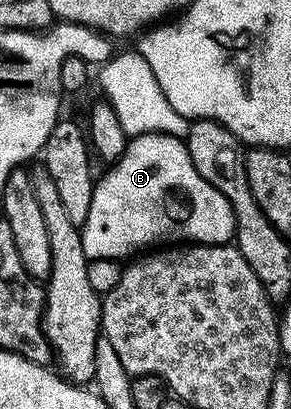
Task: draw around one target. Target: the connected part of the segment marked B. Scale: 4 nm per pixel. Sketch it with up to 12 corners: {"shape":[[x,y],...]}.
{"shape":[[138,133],[94,184],[86,257],[228,245],[182,138]]}

